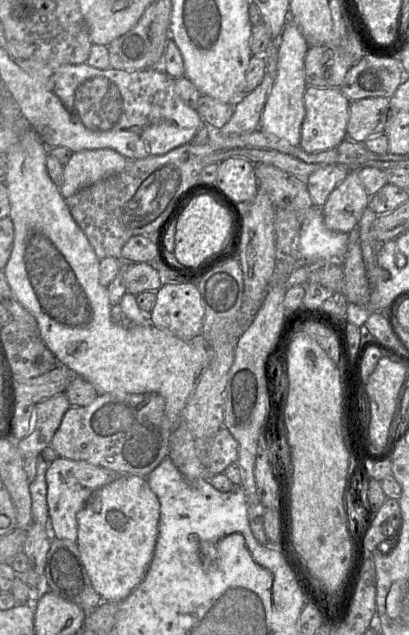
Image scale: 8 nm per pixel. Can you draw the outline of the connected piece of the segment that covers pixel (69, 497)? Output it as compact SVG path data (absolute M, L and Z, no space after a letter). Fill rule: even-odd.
M58 457L46 472L48 515L54 537L76 542L78 537L77 513L100 488L116 480L120 474L87 463Z

